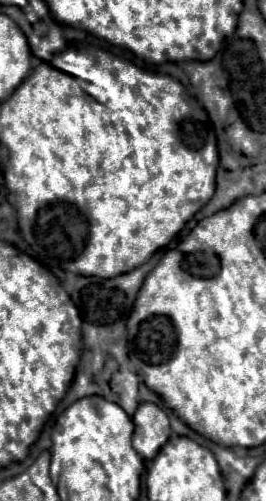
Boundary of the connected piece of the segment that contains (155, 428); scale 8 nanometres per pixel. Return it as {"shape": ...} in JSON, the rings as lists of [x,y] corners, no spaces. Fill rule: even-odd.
{"shape":[[[140,403],[132,419],[136,427],[132,445],[148,461],[158,453],[158,449],[168,441],[172,433],[168,415],[154,403]]]}

